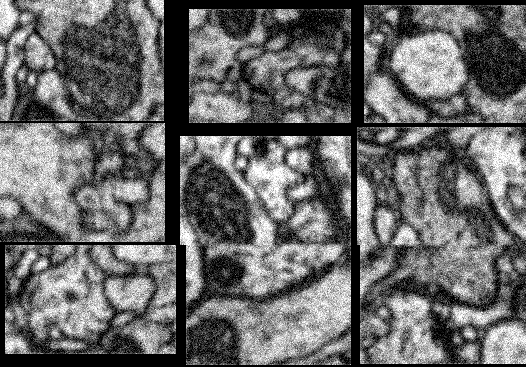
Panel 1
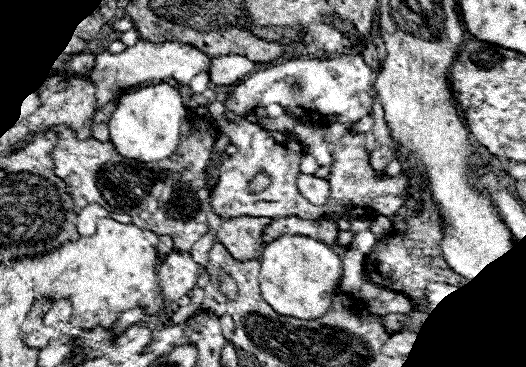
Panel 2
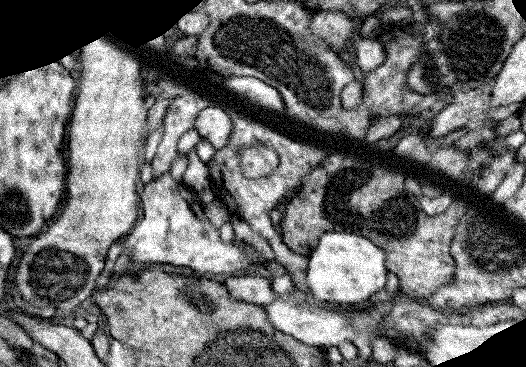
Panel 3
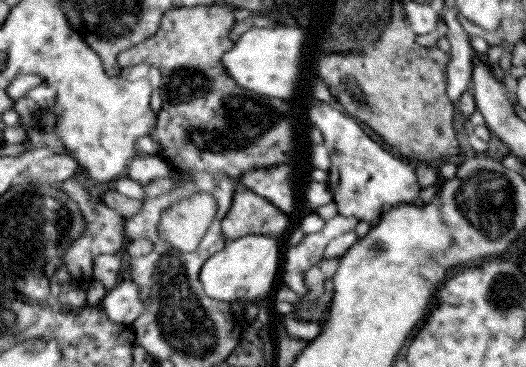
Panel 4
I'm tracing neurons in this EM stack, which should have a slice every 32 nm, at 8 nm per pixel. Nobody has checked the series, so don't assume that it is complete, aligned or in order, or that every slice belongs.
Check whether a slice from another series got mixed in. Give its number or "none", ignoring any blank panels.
none

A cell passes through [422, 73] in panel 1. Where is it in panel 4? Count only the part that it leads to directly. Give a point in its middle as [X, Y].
[281, 60]

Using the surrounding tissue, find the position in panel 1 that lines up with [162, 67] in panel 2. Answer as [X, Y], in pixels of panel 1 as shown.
[378, 73]

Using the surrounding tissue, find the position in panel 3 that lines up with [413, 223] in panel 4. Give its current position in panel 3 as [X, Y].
[114, 220]

